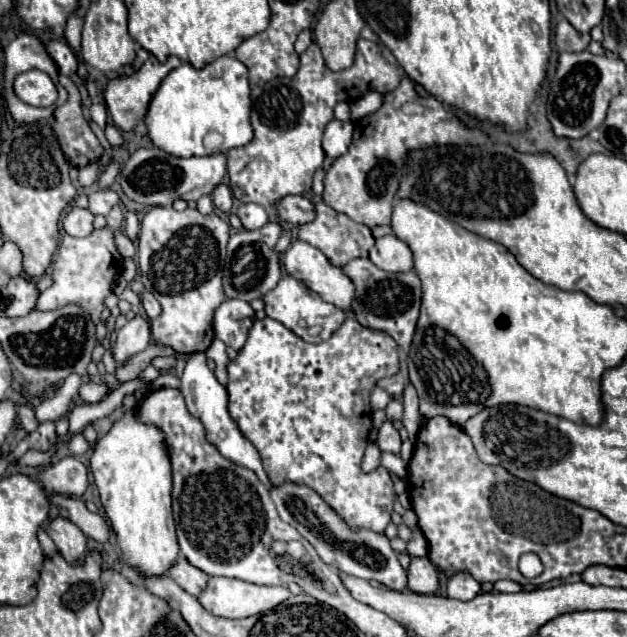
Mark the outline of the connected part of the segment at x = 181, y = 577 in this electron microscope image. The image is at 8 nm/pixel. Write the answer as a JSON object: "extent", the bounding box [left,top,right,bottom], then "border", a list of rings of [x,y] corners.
{"extent":[169,555,209,595],"border":[[[179,555],[177,561],[169,567],[169,577],[173,577],[191,595],[201,593],[201,589],[205,589],[207,579],[209,579],[209,575],[203,573],[201,569],[197,569],[197,567],[193,567],[185,559],[185,555]]]}

